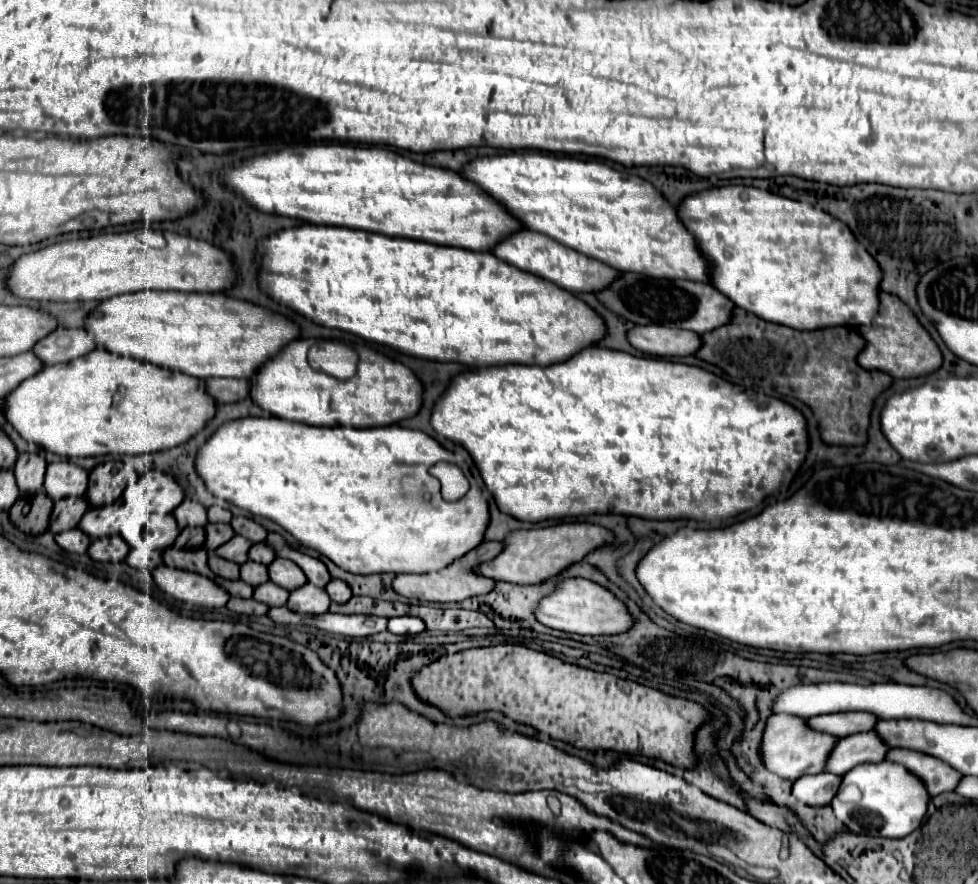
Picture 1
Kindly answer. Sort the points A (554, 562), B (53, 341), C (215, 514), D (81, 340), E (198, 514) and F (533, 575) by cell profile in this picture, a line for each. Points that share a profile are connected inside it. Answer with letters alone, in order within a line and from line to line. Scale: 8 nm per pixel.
A F
B D
C
E

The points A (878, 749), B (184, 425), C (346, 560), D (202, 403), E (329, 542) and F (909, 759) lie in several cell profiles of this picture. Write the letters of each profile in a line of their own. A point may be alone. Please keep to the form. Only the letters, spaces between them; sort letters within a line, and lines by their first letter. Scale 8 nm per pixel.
A
B D
C E
F

